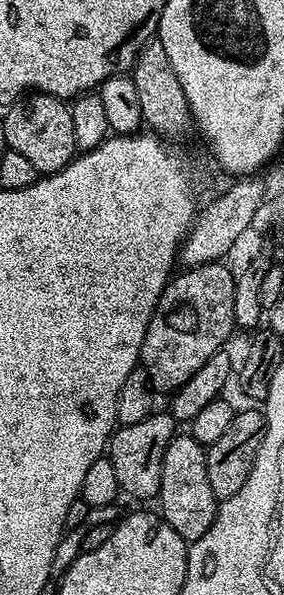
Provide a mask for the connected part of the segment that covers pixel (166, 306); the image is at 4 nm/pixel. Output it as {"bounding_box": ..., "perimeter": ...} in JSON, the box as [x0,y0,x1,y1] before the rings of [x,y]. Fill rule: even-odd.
{"bounding_box":[140,261,236,394],"perimeter":[[[209,261],[207,265],[196,265],[187,268],[186,273],[179,272],[169,283],[165,291],[160,295],[156,311],[148,323],[148,331],[144,335],[142,344],[142,356],[140,358],[141,368],[145,369],[151,386],[159,394],[173,394],[179,389],[212,355],[216,355],[223,348],[222,345],[230,337],[230,332],[235,332],[236,326],[233,315],[233,295],[235,283],[235,270],[230,270],[222,261]]]}

